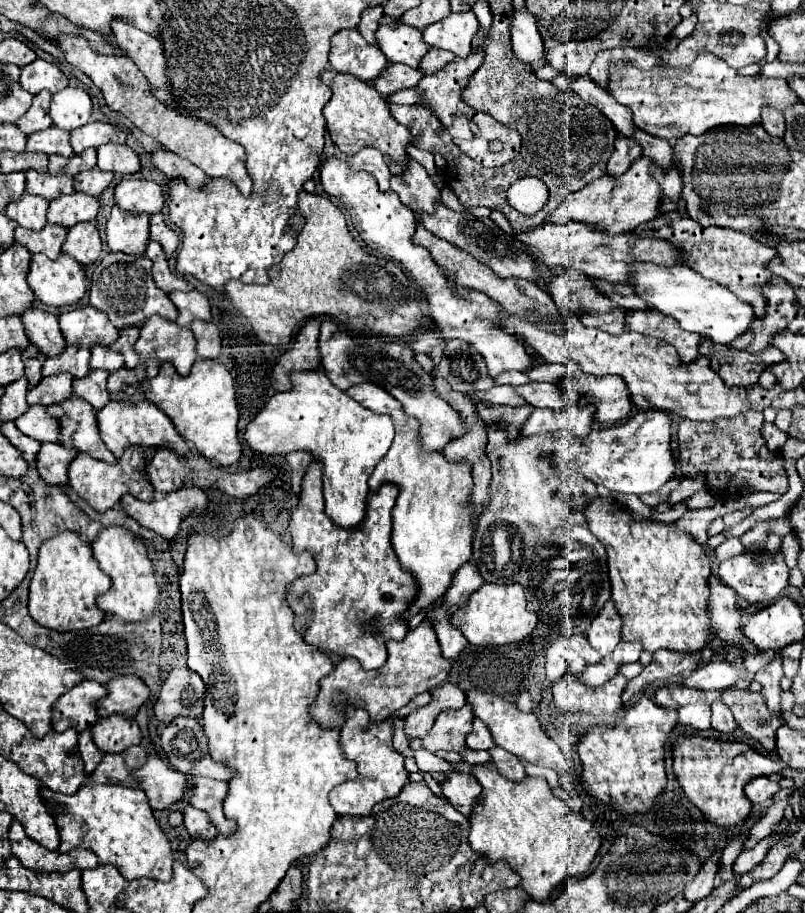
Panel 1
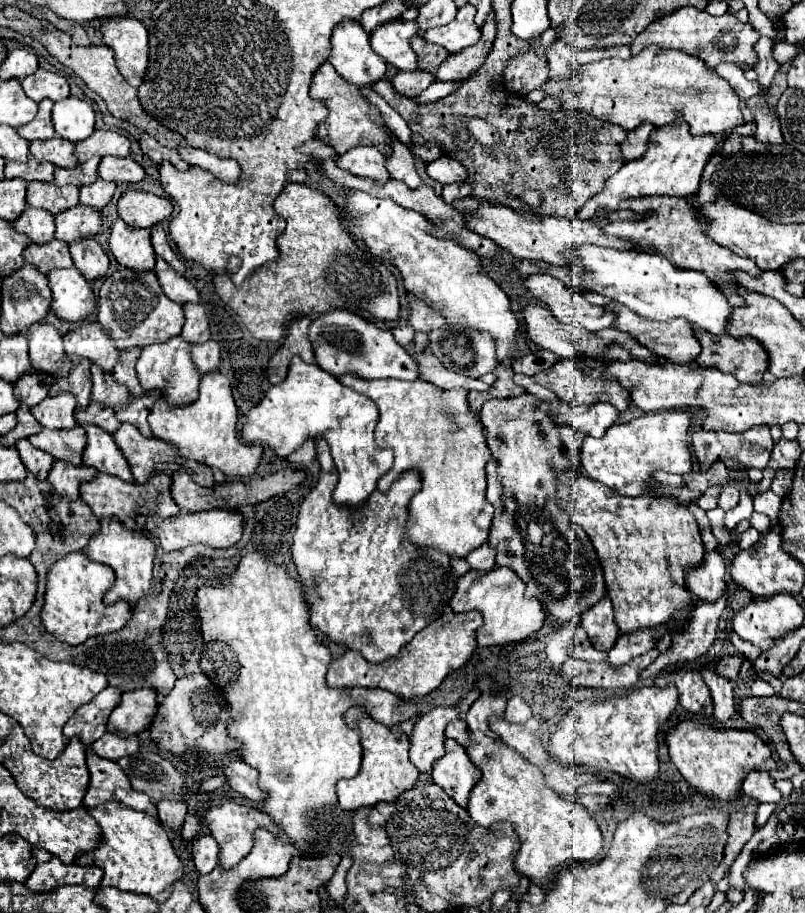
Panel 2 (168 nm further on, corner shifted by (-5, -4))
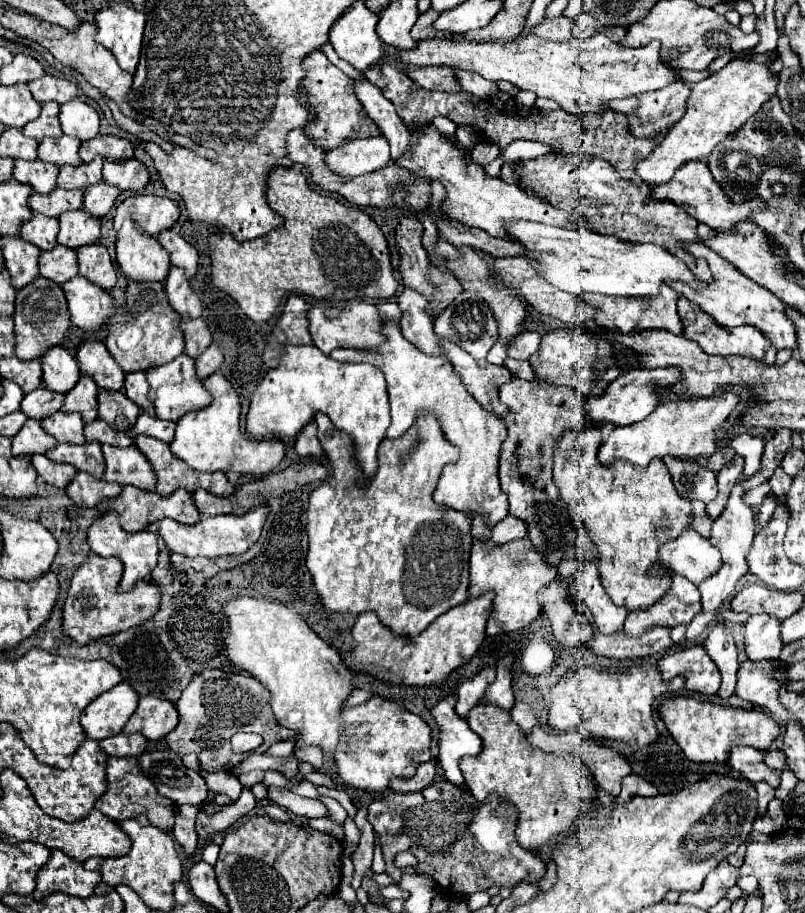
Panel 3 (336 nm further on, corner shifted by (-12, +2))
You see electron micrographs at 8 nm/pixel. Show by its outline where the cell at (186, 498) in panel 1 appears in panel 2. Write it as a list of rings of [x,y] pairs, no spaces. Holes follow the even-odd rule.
[[[212,509],[212,511],[198,511],[198,513],[180,511],[176,517],[156,519],[154,537],[160,539],[160,547],[164,551],[176,551],[196,543],[210,545],[214,549],[228,549],[242,539],[242,529],[244,529],[244,517],[236,511],[226,511],[226,509]]]

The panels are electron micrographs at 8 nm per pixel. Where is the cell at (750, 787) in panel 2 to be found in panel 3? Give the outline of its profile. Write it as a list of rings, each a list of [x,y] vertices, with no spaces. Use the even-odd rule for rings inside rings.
[[[733,747],[731,757],[729,757],[729,767],[739,771],[743,775],[743,779],[749,783],[763,781],[775,789],[779,787],[779,773],[765,765],[763,753],[759,753],[757,749]]]

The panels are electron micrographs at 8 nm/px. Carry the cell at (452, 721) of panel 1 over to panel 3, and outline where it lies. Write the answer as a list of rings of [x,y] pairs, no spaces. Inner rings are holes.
[[[487,667],[483,671],[479,671],[473,679],[467,679],[459,691],[457,691],[457,705],[455,705],[455,711],[459,717],[467,717],[469,711],[481,701],[487,685],[495,679],[495,669],[493,667]]]

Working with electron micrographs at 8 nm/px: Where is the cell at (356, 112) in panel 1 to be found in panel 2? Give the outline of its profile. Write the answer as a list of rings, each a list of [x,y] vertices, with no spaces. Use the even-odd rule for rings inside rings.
[[[324,61],[314,73],[312,83],[310,83],[310,97],[320,99],[328,107],[328,117],[326,117],[326,121],[322,121],[322,125],[318,125],[316,137],[322,139],[326,145],[334,147],[336,153],[342,155],[348,149],[358,147],[358,145],[374,145],[384,155],[392,153],[390,141],[394,139],[394,133],[386,129],[378,107],[368,103],[360,95],[358,87],[346,83],[328,61]]]

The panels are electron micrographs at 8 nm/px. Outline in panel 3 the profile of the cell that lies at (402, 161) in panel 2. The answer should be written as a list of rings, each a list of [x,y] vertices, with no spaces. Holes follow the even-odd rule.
[[[355,81],[355,93],[357,99],[363,103],[369,117],[379,125],[381,133],[391,145],[391,159],[397,161],[405,155],[409,147],[409,131],[403,123],[403,119],[397,115],[393,103],[381,95],[377,87],[373,87],[369,81]]]

